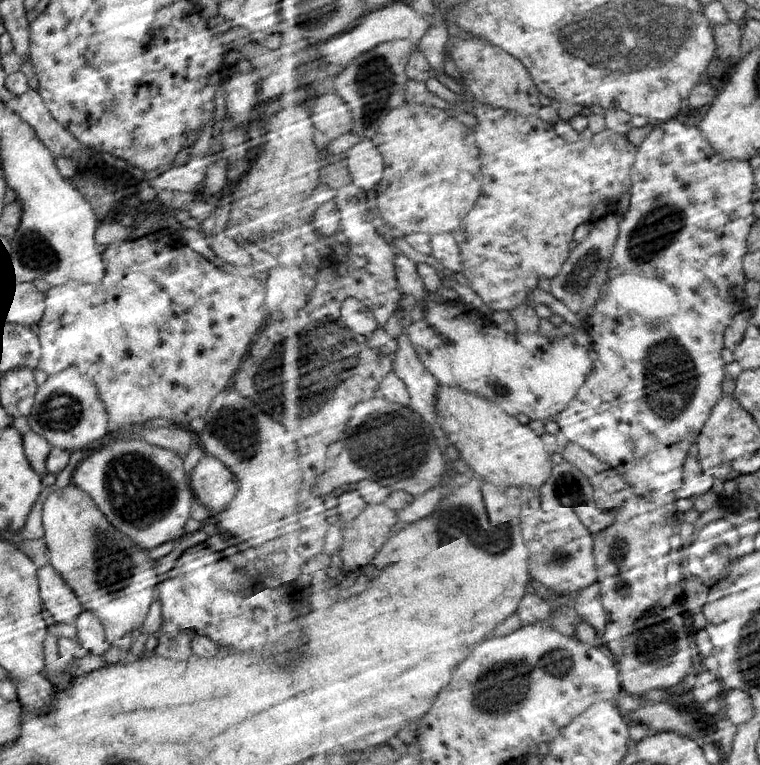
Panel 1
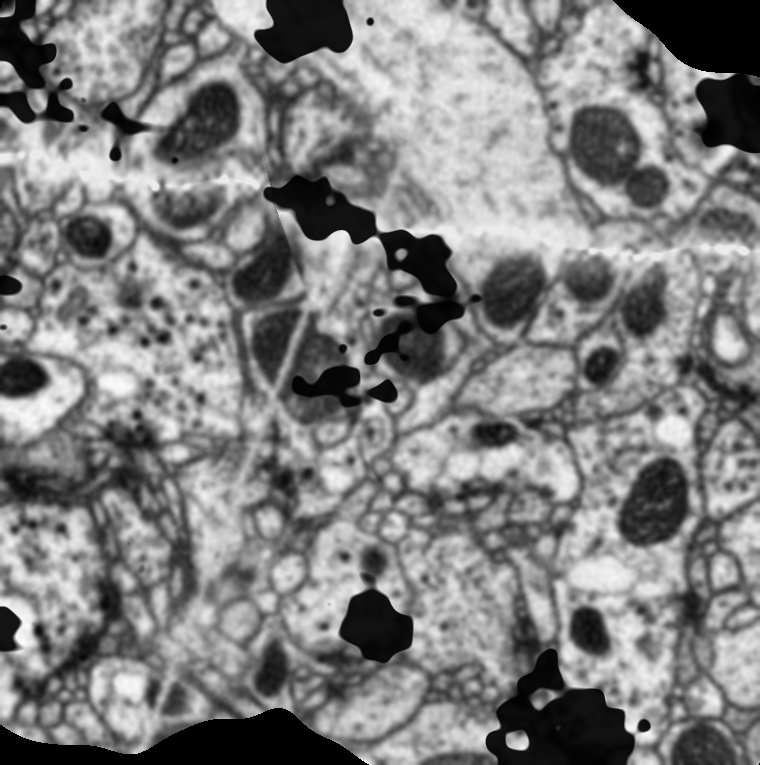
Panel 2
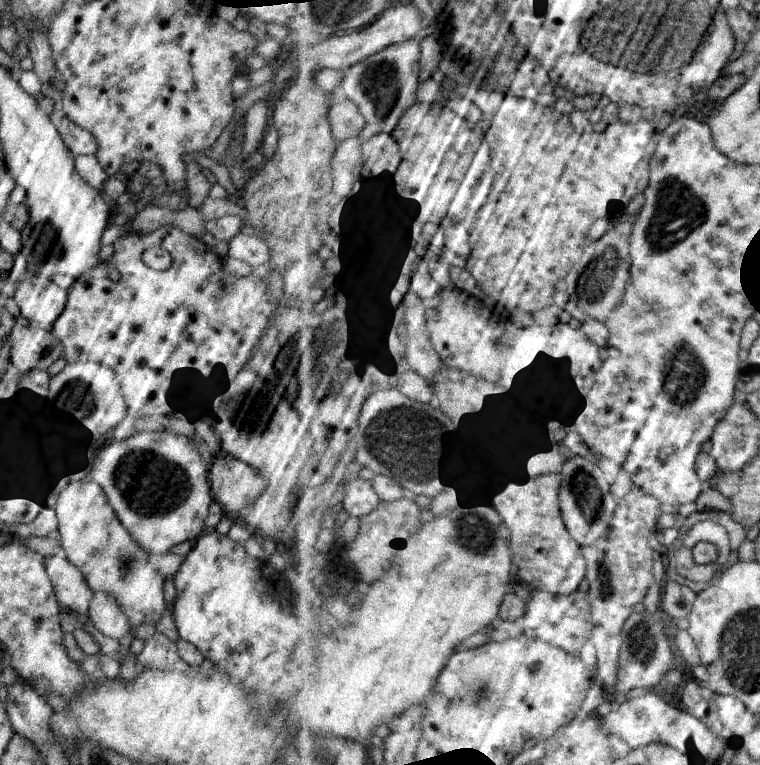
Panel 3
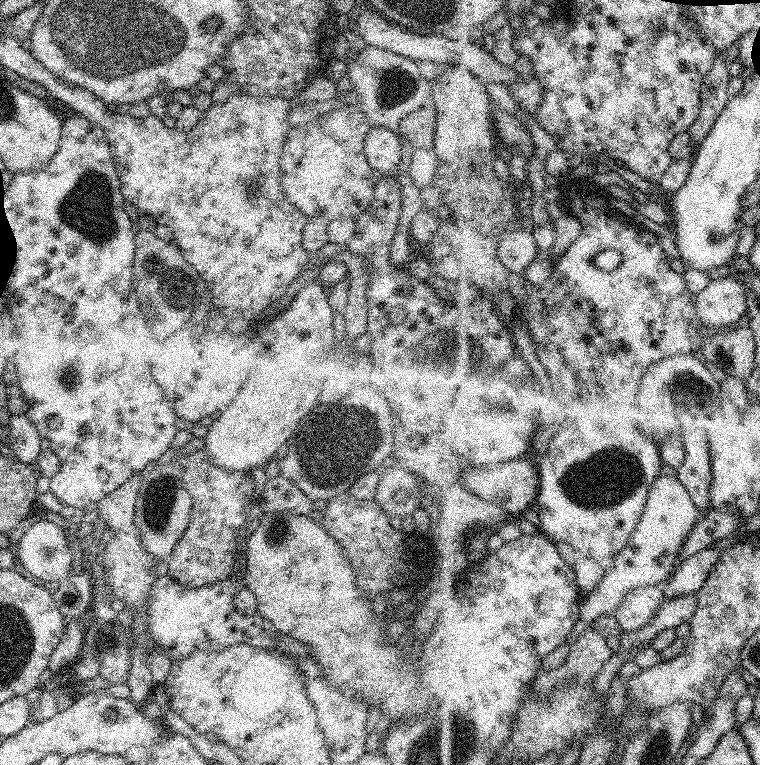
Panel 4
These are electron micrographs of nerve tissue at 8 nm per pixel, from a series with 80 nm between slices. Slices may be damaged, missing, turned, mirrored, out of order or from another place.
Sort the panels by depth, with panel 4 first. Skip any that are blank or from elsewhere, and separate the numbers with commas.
4, 3, 1, 2

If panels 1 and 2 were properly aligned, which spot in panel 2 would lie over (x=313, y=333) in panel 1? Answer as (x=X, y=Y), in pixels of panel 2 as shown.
(x=296, y=402)

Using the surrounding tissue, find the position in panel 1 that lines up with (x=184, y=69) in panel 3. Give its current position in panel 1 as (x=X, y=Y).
(x=170, y=73)

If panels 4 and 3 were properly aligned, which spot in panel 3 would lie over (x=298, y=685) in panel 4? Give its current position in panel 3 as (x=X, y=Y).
(x=453, y=686)

